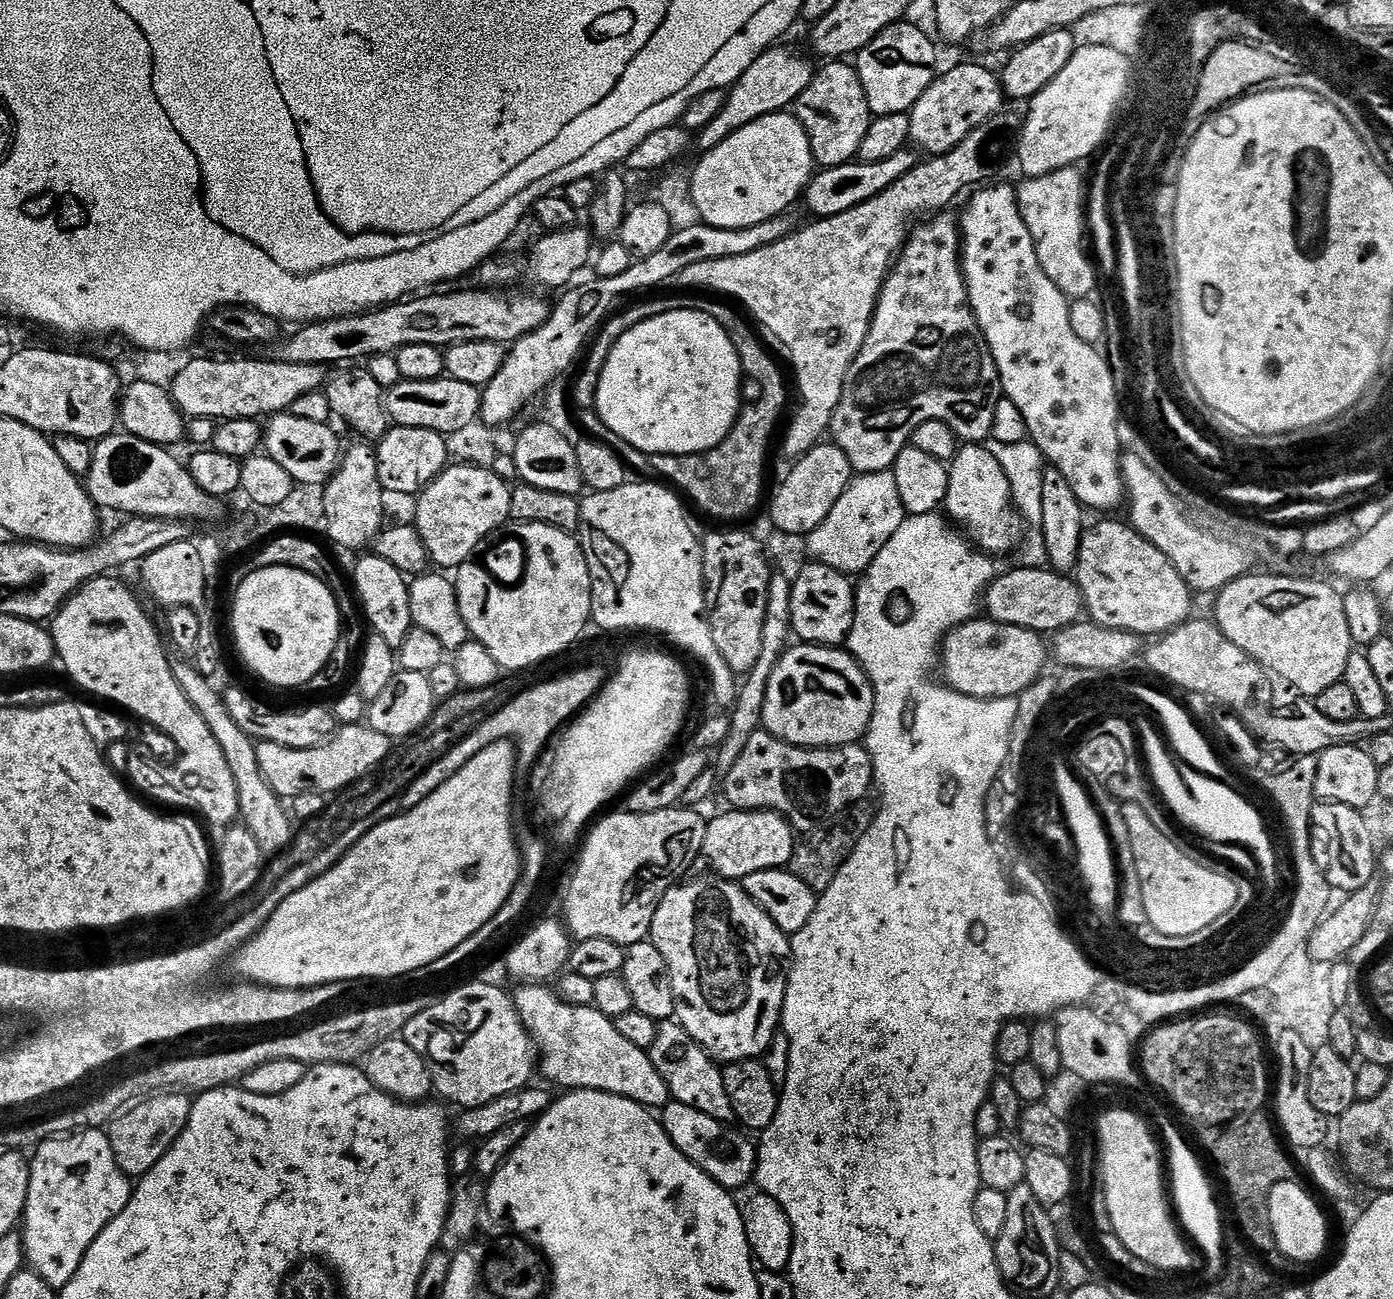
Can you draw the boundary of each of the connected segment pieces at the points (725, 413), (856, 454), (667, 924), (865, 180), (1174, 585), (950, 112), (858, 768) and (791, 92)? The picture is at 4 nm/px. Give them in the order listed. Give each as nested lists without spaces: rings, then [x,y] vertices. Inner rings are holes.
[[[693,306],[670,310],[666,314],[652,314],[649,316],[649,320],[642,322],[640,320],[634,324],[632,329],[626,330],[610,350],[596,381],[594,411],[599,414],[600,421],[604,423],[605,428],[609,428],[614,434],[618,434],[618,438],[630,442],[630,446],[634,446],[639,452],[651,454],[652,456],[689,456],[695,452],[710,450],[714,446],[718,446],[718,442],[722,442],[726,438],[726,434],[734,426],[736,415],[740,413],[742,403],[742,365],[739,355],[735,352],[734,344],[728,337],[727,331],[711,316],[710,312],[701,312]]]
[[[933,215],[911,229],[884,280],[866,342],[846,374],[842,398],[832,415],[830,440],[846,454],[853,473],[889,471],[922,422],[946,422],[964,444],[984,444],[992,436],[995,408],[1002,397],[1000,375],[968,301],[960,263],[960,225],[955,215],[948,215]]]
[[[711,878],[712,880],[692,880],[689,884],[677,883],[668,889],[668,893],[661,898],[660,904],[656,908],[656,913],[652,919],[652,930],[650,933],[650,943],[666,958],[666,966],[670,974],[670,986],[674,990],[676,999],[675,1019],[708,1052],[713,1060],[721,1065],[733,1064],[739,1060],[755,1060],[763,1057],[764,1052],[770,1046],[770,1042],[781,1027],[780,1015],[784,1009],[784,999],[786,998],[786,986],[788,985],[788,969],[792,958],[792,946],[789,933],[783,932],[751,898],[744,893],[743,887],[739,883],[725,880],[723,878]]]
[[[905,150],[898,154],[890,154],[890,158],[882,158],[882,162],[870,162],[862,164],[853,162],[843,164],[837,168],[825,168],[817,171],[809,180],[807,188],[804,190],[802,204],[808,207],[809,217],[823,218],[834,214],[846,214],[854,206],[882,194],[898,178],[902,178],[911,168],[915,168],[918,163],[918,156],[915,151]]]
[[[1116,518],[1101,519],[1104,521],[1093,528],[1091,525],[1080,540],[1074,579],[1084,595],[1091,623],[1126,630],[1141,638],[1160,638],[1187,624],[1193,615],[1194,593],[1182,574],[1174,570],[1162,550],[1138,535],[1135,528],[1112,519]]]
[[[960,64],[949,72],[941,71],[926,94],[918,98],[918,102],[908,113],[908,139],[917,153],[925,152],[923,155],[928,158],[941,156],[954,150],[954,146],[958,146],[958,142],[962,142],[962,138],[966,138],[970,130],[978,130],[982,122],[1000,115],[1005,108],[1004,88],[995,71],[991,72],[980,64]]]
[[[759,730],[750,737],[749,742],[742,754],[739,755],[734,766],[730,767],[730,772],[722,778],[722,792],[724,788],[724,796],[729,800],[731,807],[736,810],[747,810],[749,812],[779,812],[797,833],[807,834],[813,828],[823,825],[825,822],[831,822],[837,816],[848,811],[854,804],[859,804],[865,799],[864,796],[868,791],[874,788],[874,773],[872,770],[872,756],[868,753],[867,747],[863,743],[859,744],[843,744],[840,748],[802,748],[799,744],[787,744],[784,740],[780,740],[777,736],[771,736],[767,730]]]
[[[784,46],[767,49],[753,62],[750,70],[746,70],[746,74],[742,74],[742,78],[738,78],[738,82],[727,89],[720,113],[714,118],[714,122],[707,124],[695,137],[695,147],[697,144],[701,153],[714,150],[714,146],[730,138],[730,134],[734,134],[739,128],[758,118],[791,109],[798,94],[802,94],[802,90],[810,86],[814,75],[811,62],[792,48],[780,47]]]

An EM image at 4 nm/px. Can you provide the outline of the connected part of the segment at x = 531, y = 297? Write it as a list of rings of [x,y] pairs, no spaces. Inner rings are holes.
[[[480,286],[475,287],[469,292],[444,292],[441,296],[420,294],[415,298],[381,306],[372,311],[358,312],[351,316],[331,316],[328,320],[313,320],[311,324],[297,327],[293,331],[296,332],[293,336],[273,343],[271,355],[278,362],[298,362],[298,366],[318,366],[319,364],[340,366],[345,362],[364,362],[369,357],[380,353],[394,354],[403,344],[414,342],[426,342],[441,350],[447,349],[449,344],[461,344],[462,342],[498,342],[511,346],[526,334],[534,331],[539,324],[543,324],[549,314],[549,301],[544,301],[542,297],[535,296],[532,292],[518,294],[504,292],[508,290],[485,290]]]

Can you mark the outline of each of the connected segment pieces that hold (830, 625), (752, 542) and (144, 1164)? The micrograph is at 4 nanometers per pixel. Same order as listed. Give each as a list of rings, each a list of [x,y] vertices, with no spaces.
[[[804,564],[800,577],[792,581],[792,632],[797,641],[821,646],[840,646],[852,629],[856,613],[856,589],[845,573],[825,564]]]
[[[712,532],[708,537],[703,537],[702,553],[704,556],[704,602],[706,605],[706,615],[708,625],[714,634],[714,646],[722,658],[726,658],[726,666],[737,674],[747,674],[758,660],[758,654],[762,654],[762,626],[766,618],[766,602],[768,601],[768,583],[771,580],[770,561],[762,547],[759,539],[755,540],[748,532]]]
[[[180,1090],[149,1096],[121,1112],[106,1128],[108,1141],[120,1169],[130,1178],[139,1178],[154,1170],[154,1166],[158,1166],[158,1162],[184,1133],[191,1113],[189,1097]]]

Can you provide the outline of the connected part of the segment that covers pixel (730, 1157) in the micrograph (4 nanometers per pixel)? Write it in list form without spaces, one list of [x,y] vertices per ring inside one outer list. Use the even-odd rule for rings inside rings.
[[[669,1099],[668,1103],[659,1109],[658,1119],[672,1145],[686,1159],[694,1162],[694,1166],[701,1168],[714,1183],[729,1190],[744,1188],[753,1183],[758,1148],[753,1141],[751,1144],[743,1136],[745,1133],[739,1127],[723,1124],[721,1120],[710,1118],[710,1114],[702,1114],[702,1110],[694,1110],[694,1106],[686,1106],[674,1099]]]

